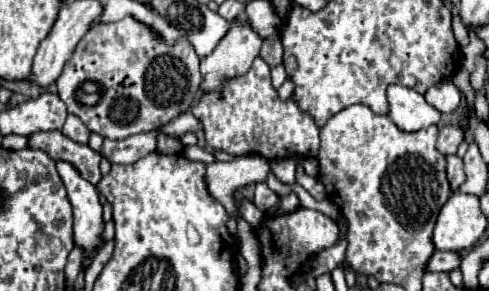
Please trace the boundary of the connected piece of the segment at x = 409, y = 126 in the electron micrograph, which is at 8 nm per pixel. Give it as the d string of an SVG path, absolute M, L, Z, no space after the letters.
M391 85L387 89L387 99L391 105L389 117L401 131L413 133L429 125L437 125L441 119L441 113L437 113L437 109L433 109L415 89Z

